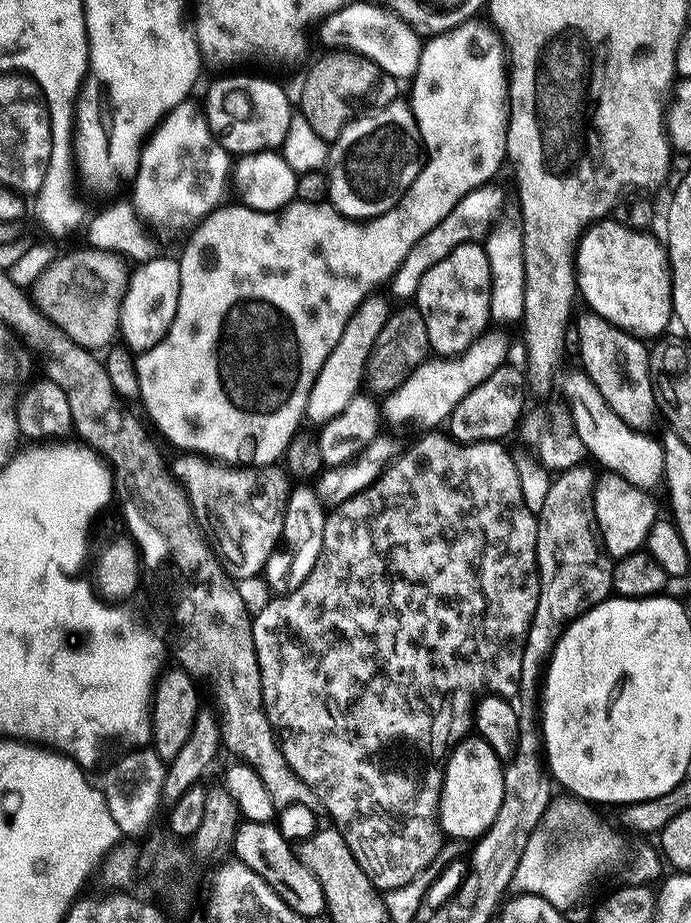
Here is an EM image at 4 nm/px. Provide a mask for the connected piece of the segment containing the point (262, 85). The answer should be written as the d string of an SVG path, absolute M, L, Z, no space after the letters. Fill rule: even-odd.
M226 74L222 80L214 81L208 88L208 97L202 100L202 111L211 136L225 152L237 157L277 149L290 119L287 94L272 80L232 75L236 74Z

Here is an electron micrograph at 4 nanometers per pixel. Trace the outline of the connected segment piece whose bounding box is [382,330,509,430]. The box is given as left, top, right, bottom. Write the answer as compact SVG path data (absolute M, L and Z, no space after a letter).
M485 331L464 352L429 358L419 364L398 387L387 393L385 401L383 399L383 419L392 424L406 424L413 420L416 424L425 424L425 429L435 429L447 421L454 406L458 406L458 402L462 402L462 398L466 398L474 386L486 382L486 378L490 378L490 374L494 374L494 370L501 368L508 359L507 338L500 332Z

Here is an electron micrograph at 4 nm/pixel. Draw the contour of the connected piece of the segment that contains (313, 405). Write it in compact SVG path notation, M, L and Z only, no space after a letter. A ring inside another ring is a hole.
M375 295L365 296L364 300L352 311L352 316L346 322L338 342L330 350L322 370L318 370L318 378L308 395L306 411L307 417L312 418L316 426L322 426L326 421L335 418L347 406L350 398L361 391L368 367L368 355L378 334L382 334L382 326L386 326L390 311L390 305L382 297Z

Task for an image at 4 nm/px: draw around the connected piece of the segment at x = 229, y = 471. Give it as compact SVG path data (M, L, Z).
M196 454L181 456L184 457L176 464L175 475L182 481L191 503L209 508L213 518L220 523L228 539L224 552L230 559L236 560L232 566L230 564L231 575L240 582L259 577L276 543L279 545L282 540L283 518L290 491L288 472L280 466L233 466L228 462L213 462Z

